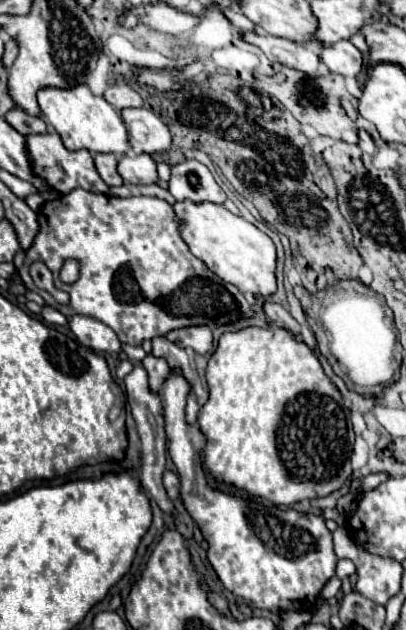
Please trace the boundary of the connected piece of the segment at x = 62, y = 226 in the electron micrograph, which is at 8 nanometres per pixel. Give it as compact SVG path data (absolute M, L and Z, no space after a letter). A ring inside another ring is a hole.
M74 189L66 195L50 199L38 211L40 231L34 245L26 253L20 277L24 285L42 295L46 305L64 313L66 317L88 315L104 325L108 325L120 341L128 345L142 345L144 339L162 337L168 331L192 327L192 325L232 325L240 319L254 317L252 305L246 303L244 295L236 287L228 287L220 277L216 277L200 259L196 259L180 235L180 219L176 217L172 205L158 197L110 197L100 193L90 193L84 189ZM76 259L80 263L80 275L76 283L62 283L60 269L64 261ZM42 261L54 275L54 285L70 295L70 305L60 305L56 299L34 285L30 277L30 265Z

